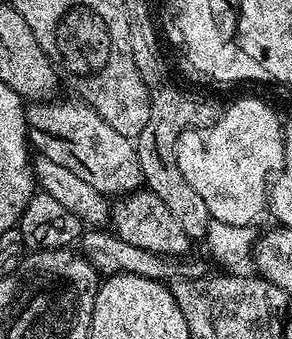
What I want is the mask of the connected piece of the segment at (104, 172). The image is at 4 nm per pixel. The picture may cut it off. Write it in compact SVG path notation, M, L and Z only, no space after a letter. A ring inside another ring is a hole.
M36 101L27 108L28 141L40 150L45 159L54 165L70 169L82 181L87 181L105 197L123 197L141 190L144 174L138 161L136 144L122 137L115 129L110 129L106 121L83 101L56 103L57 101Z

